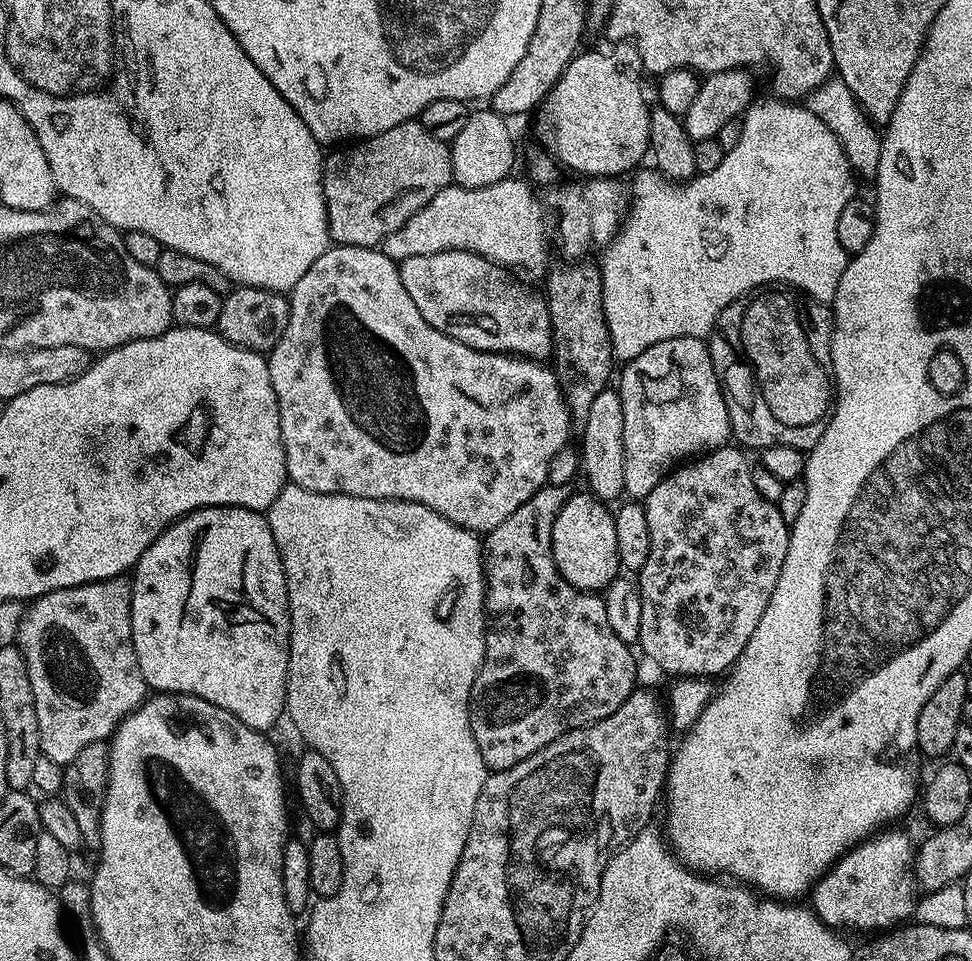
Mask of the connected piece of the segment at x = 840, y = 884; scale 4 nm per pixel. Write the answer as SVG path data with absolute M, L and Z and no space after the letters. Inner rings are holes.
M888 826L883 830L877 830L868 837L867 840L861 840L855 846L848 849L810 889L810 907L813 912L816 913L816 917L820 919L824 924L828 925L833 930L841 930L840 928L857 928L860 932L872 932L875 933L877 930L892 930L897 926L903 925L905 921L909 919L915 913L916 901L918 899L918 885L916 882L916 874L914 871L914 844L912 848L912 840L904 832L899 832L896 826Z

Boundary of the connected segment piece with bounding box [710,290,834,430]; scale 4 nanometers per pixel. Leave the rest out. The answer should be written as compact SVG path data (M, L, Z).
M759 290L753 291L742 318L732 322L734 332L726 332L721 324L726 322L718 322L710 336L712 361L719 376L726 368L752 372L768 416L776 416L784 428L806 428L808 424L816 424L820 416L830 416L834 407L834 384L824 384L824 372L812 364L796 316L792 316L792 308L788 308L780 296L763 296Z

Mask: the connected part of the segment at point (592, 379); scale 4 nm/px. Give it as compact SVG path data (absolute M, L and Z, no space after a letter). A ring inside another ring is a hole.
M560 268L552 277L549 275L548 317L552 319L554 337L554 360L558 365L558 375L568 399L568 408L572 411L572 423L583 426L590 414L590 406L602 390L609 387L612 376L612 343L602 310L602 282L600 269Z

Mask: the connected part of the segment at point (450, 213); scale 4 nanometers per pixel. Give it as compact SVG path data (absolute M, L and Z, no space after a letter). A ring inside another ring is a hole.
M509 178L481 188L461 188L453 182L438 190L438 194L434 194L434 198L426 206L422 206L422 210L418 210L418 214L414 214L401 228L394 230L394 234L384 240L382 250L397 262L414 258L418 254L473 252L487 260L493 260L505 270L521 268L532 276L543 277L544 263L548 260L548 224L544 221L543 202L532 193L533 185L525 180Z

